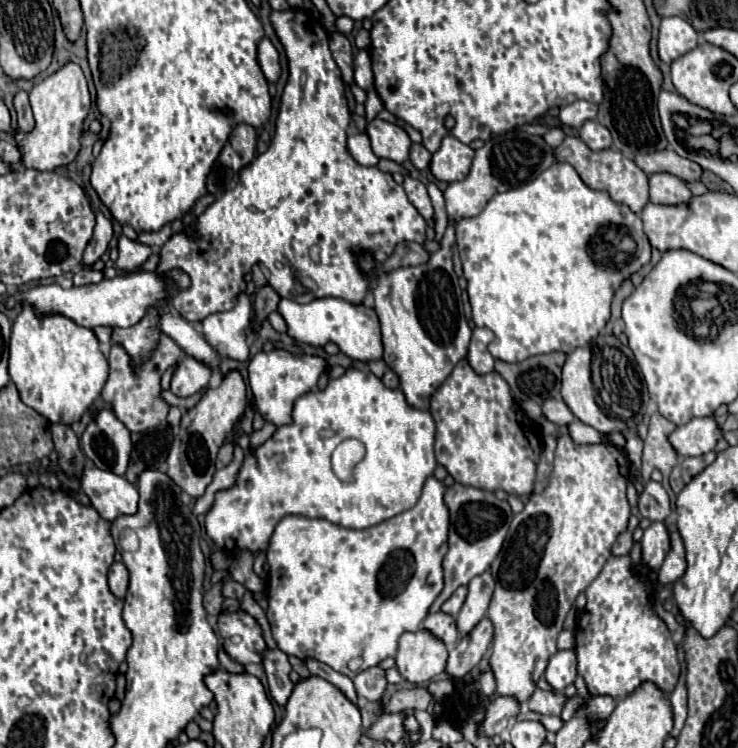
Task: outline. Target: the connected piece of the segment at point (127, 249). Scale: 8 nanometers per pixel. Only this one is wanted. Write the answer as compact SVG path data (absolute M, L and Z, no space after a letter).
M121 234L119 236L119 258L115 264L119 270L135 270L151 256L151 252L153 252L151 246L141 244L141 242L131 240L125 234Z

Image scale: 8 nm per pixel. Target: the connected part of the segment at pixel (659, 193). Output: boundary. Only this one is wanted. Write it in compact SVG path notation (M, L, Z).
M667 172L649 176L649 200L653 204L679 206L679 204L689 204L691 198L693 198L691 190L677 176Z

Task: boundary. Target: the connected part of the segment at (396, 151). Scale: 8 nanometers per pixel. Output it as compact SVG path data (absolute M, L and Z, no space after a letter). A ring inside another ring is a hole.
M375 118L367 124L367 136L371 140L373 152L379 158L387 158L397 164L403 164L409 158L411 140L403 128Z

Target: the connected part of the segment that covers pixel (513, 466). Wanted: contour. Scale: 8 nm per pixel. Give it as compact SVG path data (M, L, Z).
M461 360L431 396L431 414L437 424L437 462L455 482L489 492L503 488L513 496L531 494L541 454L541 430L515 404L507 382L497 372L479 376L467 360Z

